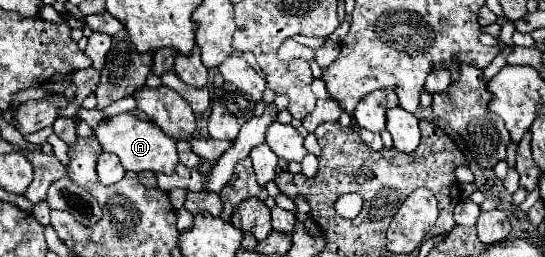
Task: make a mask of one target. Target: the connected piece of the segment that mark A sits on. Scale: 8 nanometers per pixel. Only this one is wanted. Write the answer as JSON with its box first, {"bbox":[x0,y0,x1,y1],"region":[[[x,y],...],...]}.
{"bbox":[94,112,178,174],"region":[[[124,112],[124,114],[112,116],[108,120],[102,120],[94,128],[94,136],[98,138],[104,152],[114,152],[120,158],[120,162],[126,170],[132,170],[132,172],[152,170],[152,172],[172,174],[176,164],[178,164],[176,142],[170,136],[162,134],[162,130],[158,130],[158,126],[154,126],[152,122],[140,120],[134,114]]]}

